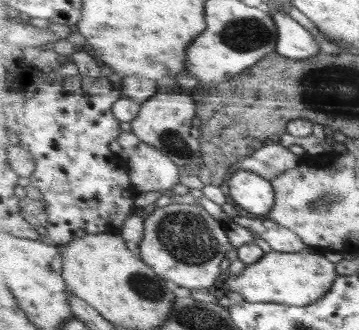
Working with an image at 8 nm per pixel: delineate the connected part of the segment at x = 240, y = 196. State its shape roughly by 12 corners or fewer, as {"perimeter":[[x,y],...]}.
{"perimeter":[[240,169],[231,197],[242,209],[267,217],[275,208],[273,181]]}

